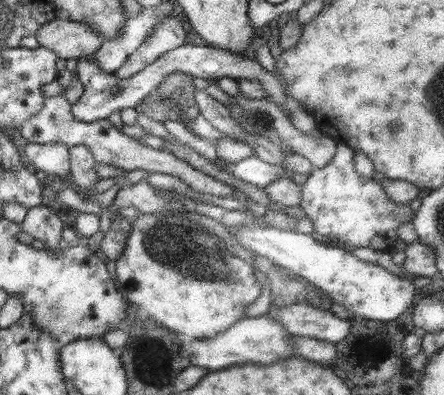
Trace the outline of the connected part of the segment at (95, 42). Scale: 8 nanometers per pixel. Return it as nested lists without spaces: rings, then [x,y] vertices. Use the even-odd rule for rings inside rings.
[[[59,16],[39,26],[34,33],[39,47],[52,50],[57,58],[92,57],[104,41],[87,23]]]

